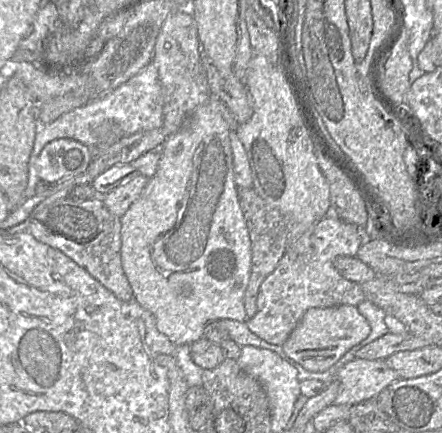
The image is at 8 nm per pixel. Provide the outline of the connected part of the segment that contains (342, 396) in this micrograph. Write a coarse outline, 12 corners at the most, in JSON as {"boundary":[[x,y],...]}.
{"boundary":[[354,359],[337,372],[334,405],[375,398],[400,379],[384,359]]}

